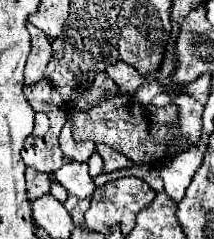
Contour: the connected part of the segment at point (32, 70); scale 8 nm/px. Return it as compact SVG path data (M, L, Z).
M26 25L30 37L32 37L32 51L28 55L28 61L26 61L26 69L24 69L24 83L26 85L32 85L32 83L38 83L44 73L46 73L46 65L52 57L52 49L50 49L50 41L46 35L42 35L42 31L38 31L38 27L34 25Z

